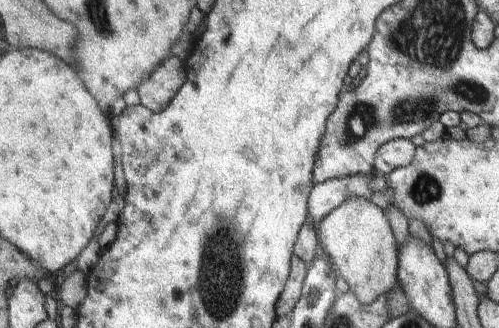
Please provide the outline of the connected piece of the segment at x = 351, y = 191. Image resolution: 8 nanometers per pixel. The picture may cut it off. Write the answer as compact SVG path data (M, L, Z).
M357 174L315 184L308 201L308 214L312 217L314 224L318 226L324 217L345 203L349 196L371 199L374 191L371 189L370 177L371 175Z

